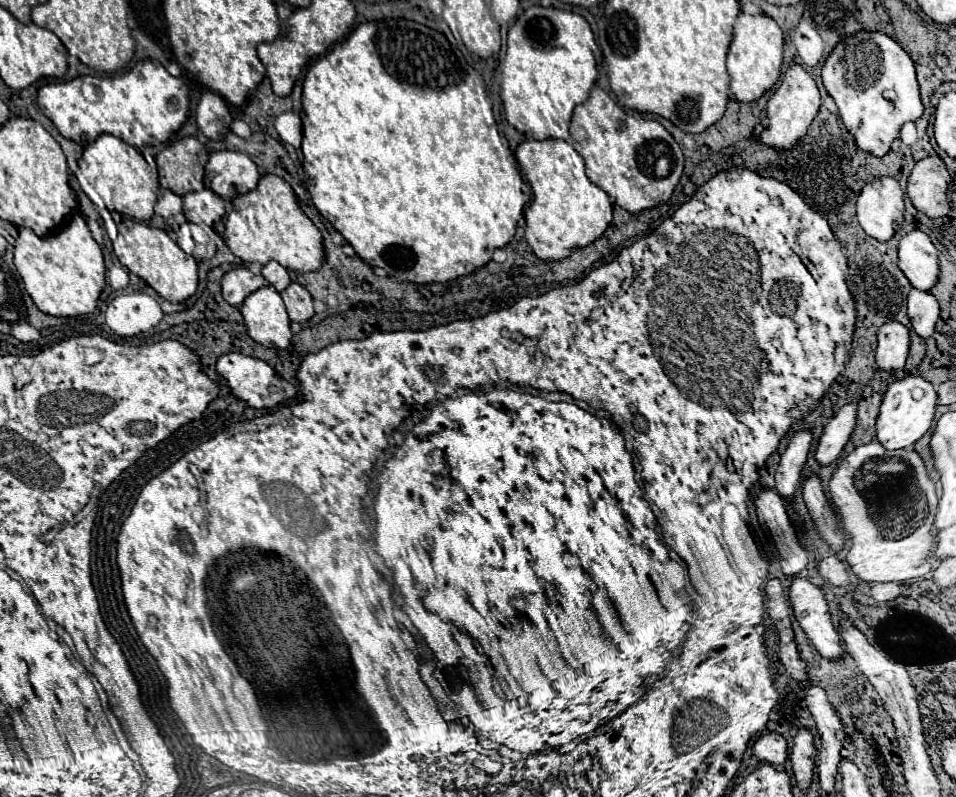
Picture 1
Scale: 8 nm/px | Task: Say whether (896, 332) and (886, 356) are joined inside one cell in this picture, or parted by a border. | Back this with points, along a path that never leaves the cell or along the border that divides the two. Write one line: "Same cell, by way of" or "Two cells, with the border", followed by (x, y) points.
Same cell, by way of (890, 344)

